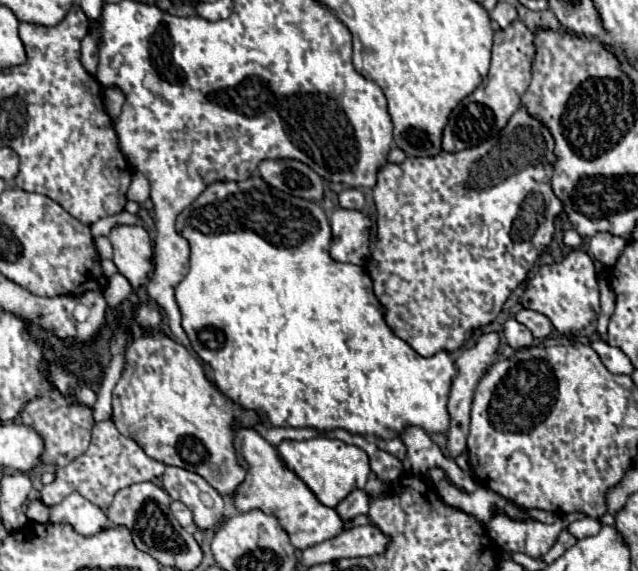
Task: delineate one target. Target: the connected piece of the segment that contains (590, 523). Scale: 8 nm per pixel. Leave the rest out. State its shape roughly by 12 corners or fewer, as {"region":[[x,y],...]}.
{"region":[[584,517],[567,527],[578,540],[597,535],[600,519]]}

